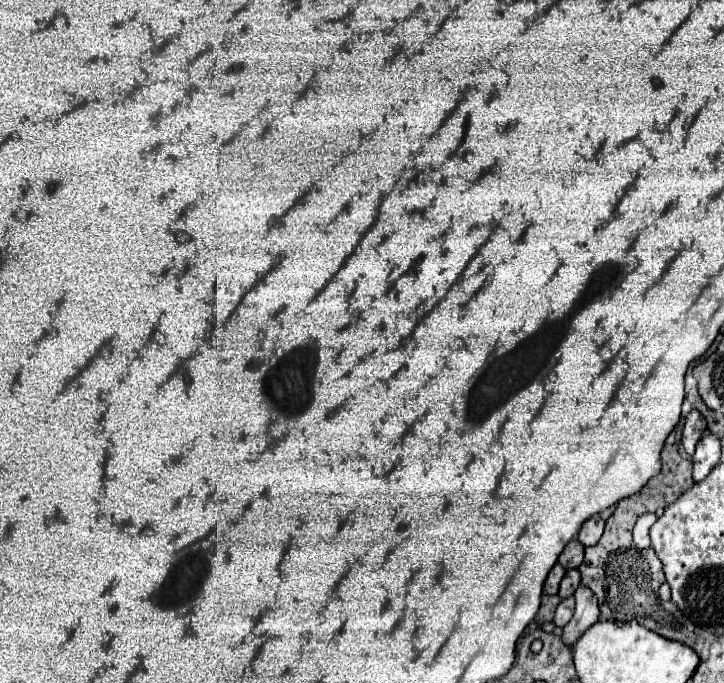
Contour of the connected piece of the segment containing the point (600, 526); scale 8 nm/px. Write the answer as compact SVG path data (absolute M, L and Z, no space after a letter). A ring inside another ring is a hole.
M593 515L593 517L589 517L589 519L583 523L583 529L579 531L577 539L579 539L583 545L595 545L595 543L601 539L603 529L605 529L605 521L603 521L599 515Z

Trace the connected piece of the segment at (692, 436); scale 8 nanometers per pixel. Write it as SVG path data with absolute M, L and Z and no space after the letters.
M691 411L687 415L687 419L685 419L685 427L683 427L683 447L685 447L685 451L689 455L693 455L697 441L705 433L705 423L701 423L701 421L705 421L705 419L703 419L703 415L699 411Z

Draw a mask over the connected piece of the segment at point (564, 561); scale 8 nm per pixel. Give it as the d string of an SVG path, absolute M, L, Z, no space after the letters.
M573 539L573 541L563 549L563 553L559 555L559 563L561 563L565 569L579 567L581 561L583 561L583 549L585 549L585 547L583 547L577 539Z

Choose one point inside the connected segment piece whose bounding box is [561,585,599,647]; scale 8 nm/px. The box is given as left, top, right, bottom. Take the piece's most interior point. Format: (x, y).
(586, 613)

